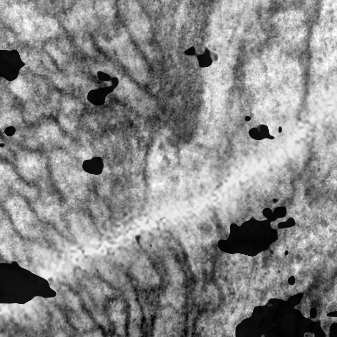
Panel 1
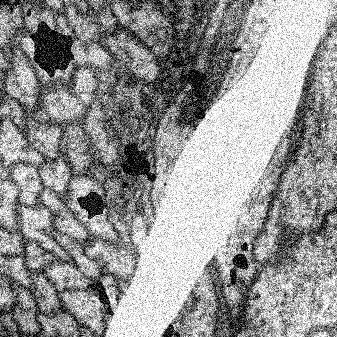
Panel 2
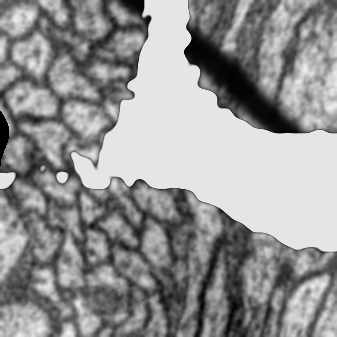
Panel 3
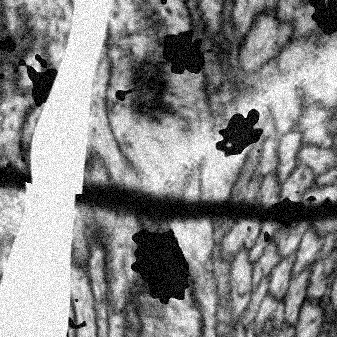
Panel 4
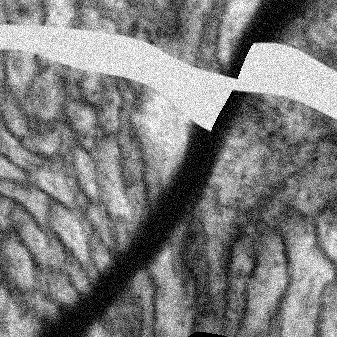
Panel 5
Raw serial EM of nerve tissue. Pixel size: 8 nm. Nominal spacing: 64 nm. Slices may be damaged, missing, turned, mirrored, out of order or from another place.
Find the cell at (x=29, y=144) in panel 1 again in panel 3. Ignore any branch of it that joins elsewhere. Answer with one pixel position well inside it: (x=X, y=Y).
(x=129, y=48)

